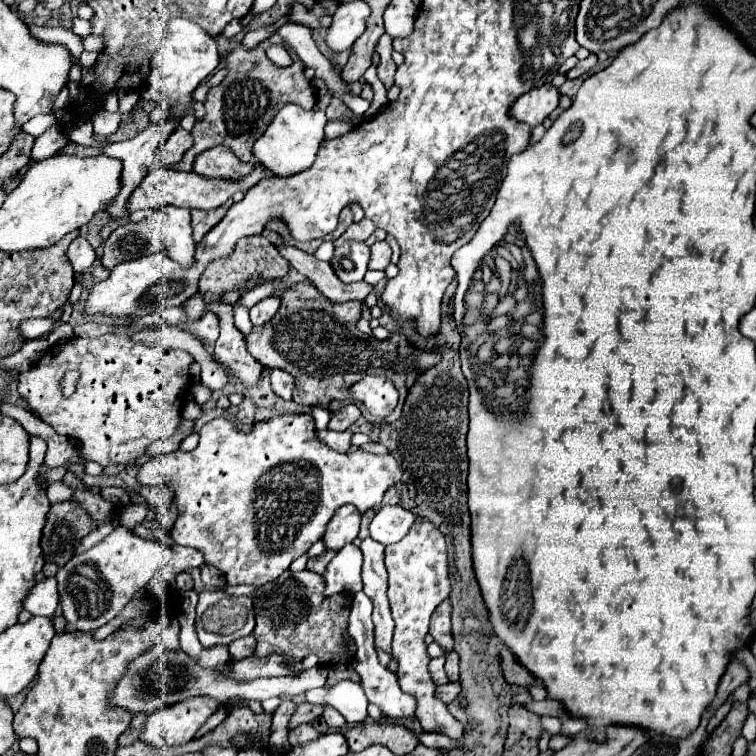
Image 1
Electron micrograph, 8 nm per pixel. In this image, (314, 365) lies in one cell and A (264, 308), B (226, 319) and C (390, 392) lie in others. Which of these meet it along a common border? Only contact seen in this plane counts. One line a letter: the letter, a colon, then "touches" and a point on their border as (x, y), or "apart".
A: touches (272, 316)
B: touches (251, 353)
C: touches (373, 375)

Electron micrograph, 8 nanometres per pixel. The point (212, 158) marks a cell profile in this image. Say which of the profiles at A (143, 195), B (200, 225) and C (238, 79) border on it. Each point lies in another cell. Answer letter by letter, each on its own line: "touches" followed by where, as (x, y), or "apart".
A: touches (223, 178)
B: apart
C: touches (223, 146)

